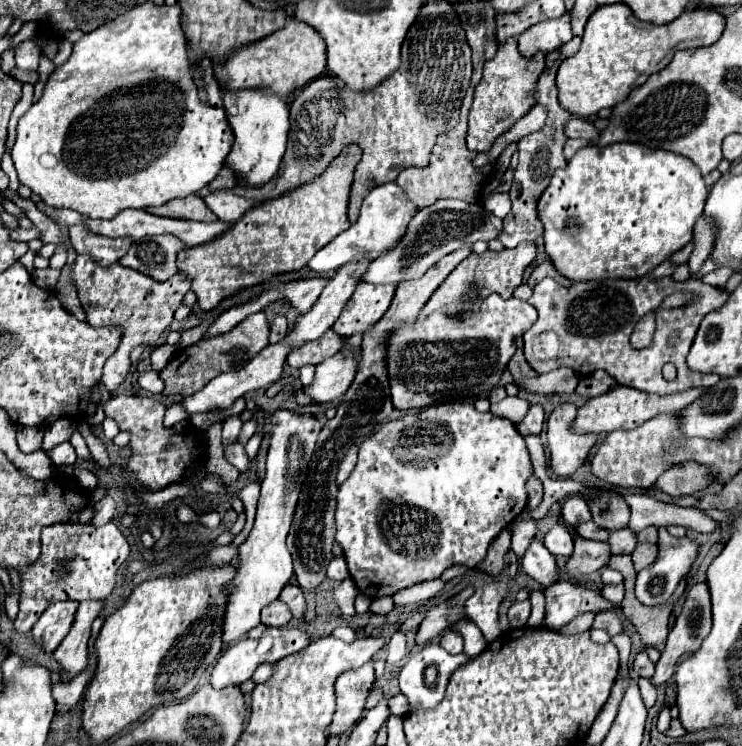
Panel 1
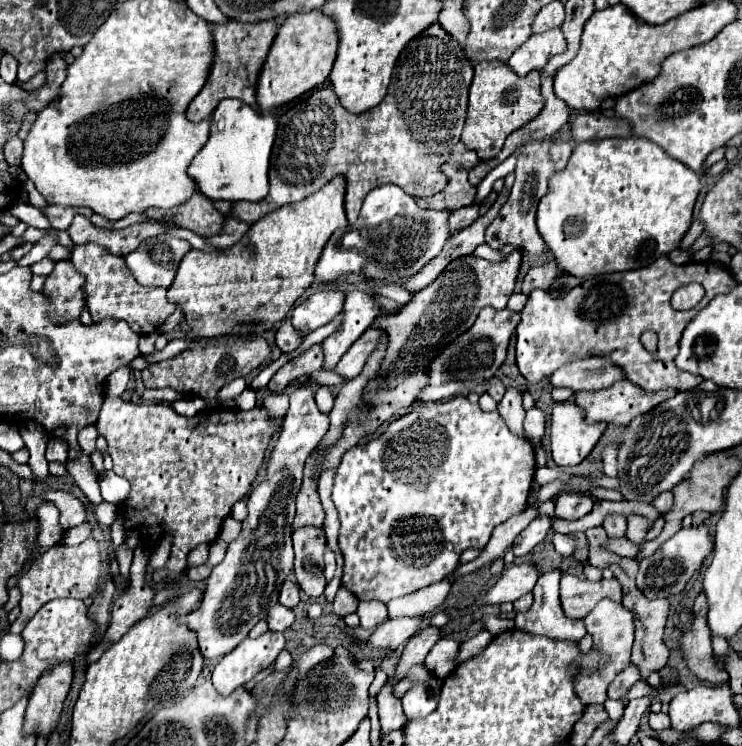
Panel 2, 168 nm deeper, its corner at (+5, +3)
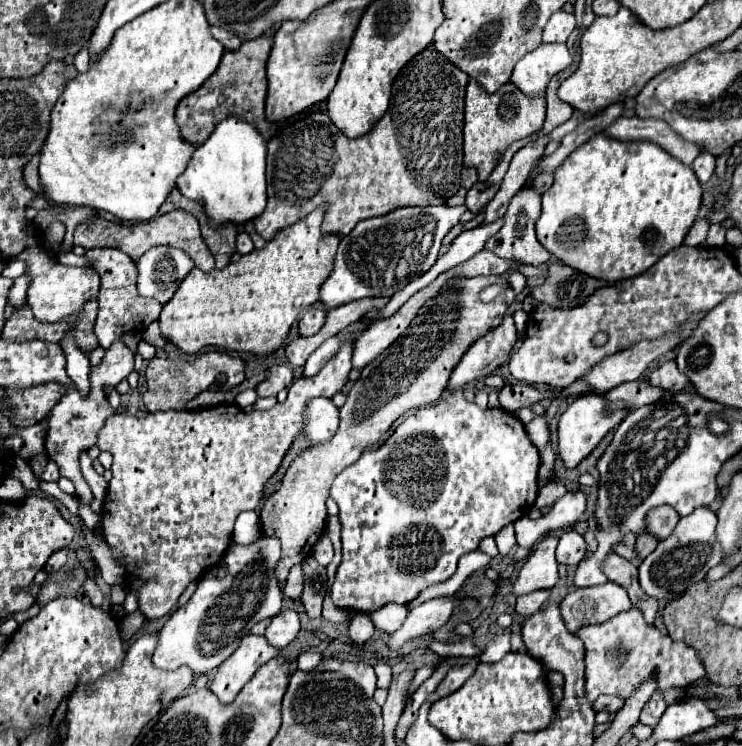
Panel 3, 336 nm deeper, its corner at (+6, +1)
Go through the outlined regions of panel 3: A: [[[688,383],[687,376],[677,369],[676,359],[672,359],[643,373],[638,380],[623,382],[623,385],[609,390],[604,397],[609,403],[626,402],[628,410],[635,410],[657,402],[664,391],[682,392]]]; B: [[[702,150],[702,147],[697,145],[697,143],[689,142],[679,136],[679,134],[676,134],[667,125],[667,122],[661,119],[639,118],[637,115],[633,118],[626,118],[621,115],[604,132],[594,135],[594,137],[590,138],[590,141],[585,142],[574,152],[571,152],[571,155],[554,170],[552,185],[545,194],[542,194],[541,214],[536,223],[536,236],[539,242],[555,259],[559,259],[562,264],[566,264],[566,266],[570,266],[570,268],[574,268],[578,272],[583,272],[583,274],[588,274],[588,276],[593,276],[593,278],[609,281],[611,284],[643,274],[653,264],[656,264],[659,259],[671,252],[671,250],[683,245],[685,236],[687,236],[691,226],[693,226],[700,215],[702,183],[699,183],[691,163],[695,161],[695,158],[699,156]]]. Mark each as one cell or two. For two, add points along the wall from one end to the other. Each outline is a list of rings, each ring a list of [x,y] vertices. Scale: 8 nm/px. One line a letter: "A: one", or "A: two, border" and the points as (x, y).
A: two, border (647, 373), (647, 380), (664, 390)
B: two, border (603, 132), (619, 140), (652, 141), (683, 163), (690, 165)

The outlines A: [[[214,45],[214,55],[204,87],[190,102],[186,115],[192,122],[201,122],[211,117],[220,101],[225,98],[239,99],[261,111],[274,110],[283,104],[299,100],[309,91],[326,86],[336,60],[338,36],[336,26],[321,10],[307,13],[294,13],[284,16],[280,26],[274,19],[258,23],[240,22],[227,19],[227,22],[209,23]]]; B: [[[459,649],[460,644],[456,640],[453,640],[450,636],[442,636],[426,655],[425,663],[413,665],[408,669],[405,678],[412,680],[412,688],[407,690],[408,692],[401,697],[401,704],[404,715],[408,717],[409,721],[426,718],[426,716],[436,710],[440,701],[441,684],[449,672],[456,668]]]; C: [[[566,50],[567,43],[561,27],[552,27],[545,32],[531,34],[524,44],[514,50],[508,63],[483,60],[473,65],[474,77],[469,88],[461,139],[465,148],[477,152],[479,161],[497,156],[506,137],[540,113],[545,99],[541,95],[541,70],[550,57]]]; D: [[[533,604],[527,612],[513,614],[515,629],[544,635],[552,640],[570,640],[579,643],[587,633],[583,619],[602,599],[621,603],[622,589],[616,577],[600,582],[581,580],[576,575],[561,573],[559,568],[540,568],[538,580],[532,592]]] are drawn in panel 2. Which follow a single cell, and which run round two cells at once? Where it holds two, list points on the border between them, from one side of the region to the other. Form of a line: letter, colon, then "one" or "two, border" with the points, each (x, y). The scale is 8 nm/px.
A: two, border (279, 26), (259, 69), (255, 84), (255, 99), (259, 108)
B: two, border (425, 662), (425, 665), (442, 681)
C: two, border (508, 63), (520, 75), (524, 75), (531, 69), (538, 69), (540, 71)
D: two, border (562, 573), (558, 582), (560, 607), (567, 617), (582, 619)

